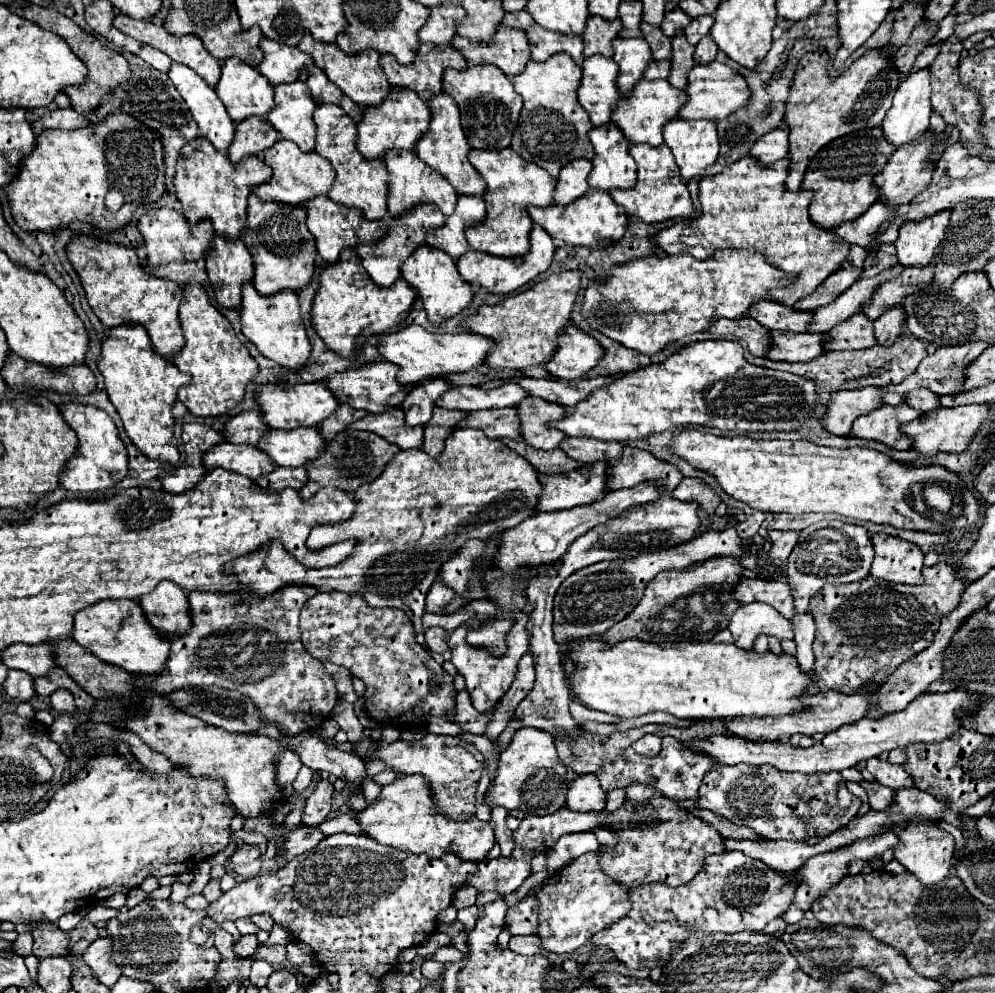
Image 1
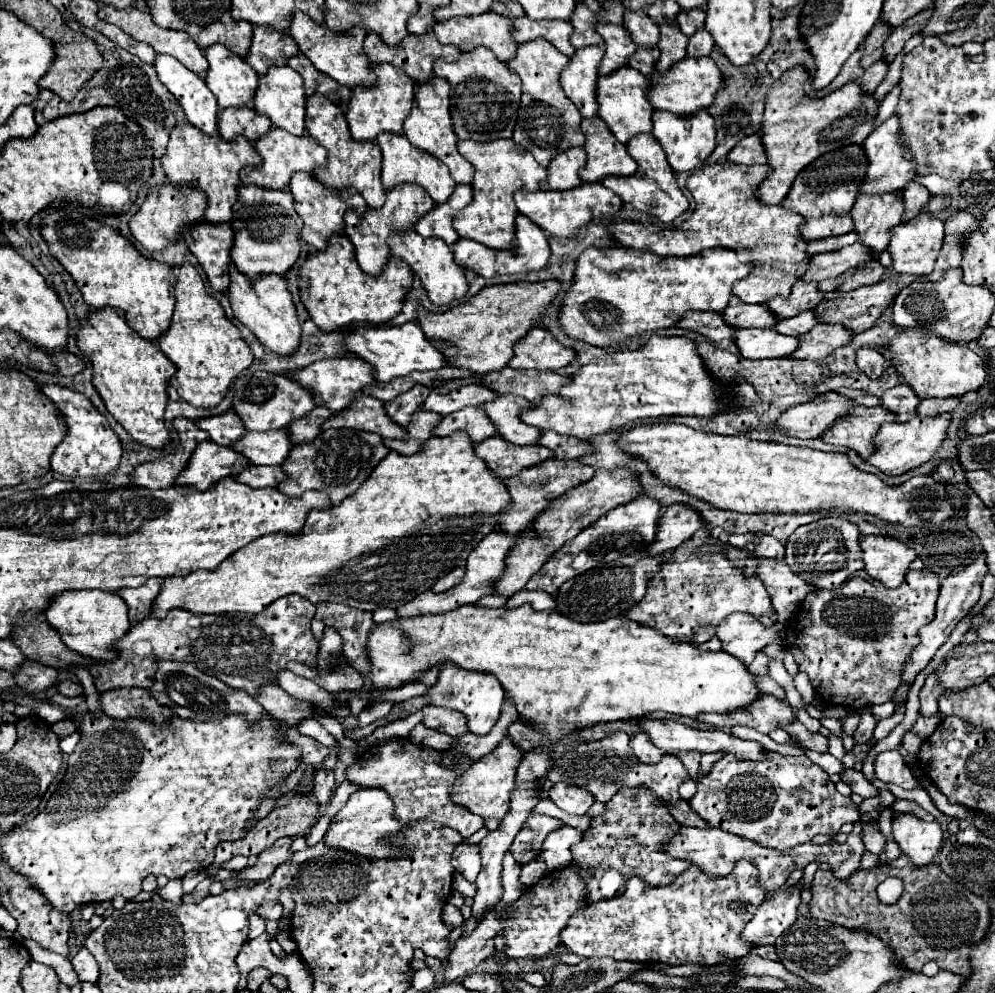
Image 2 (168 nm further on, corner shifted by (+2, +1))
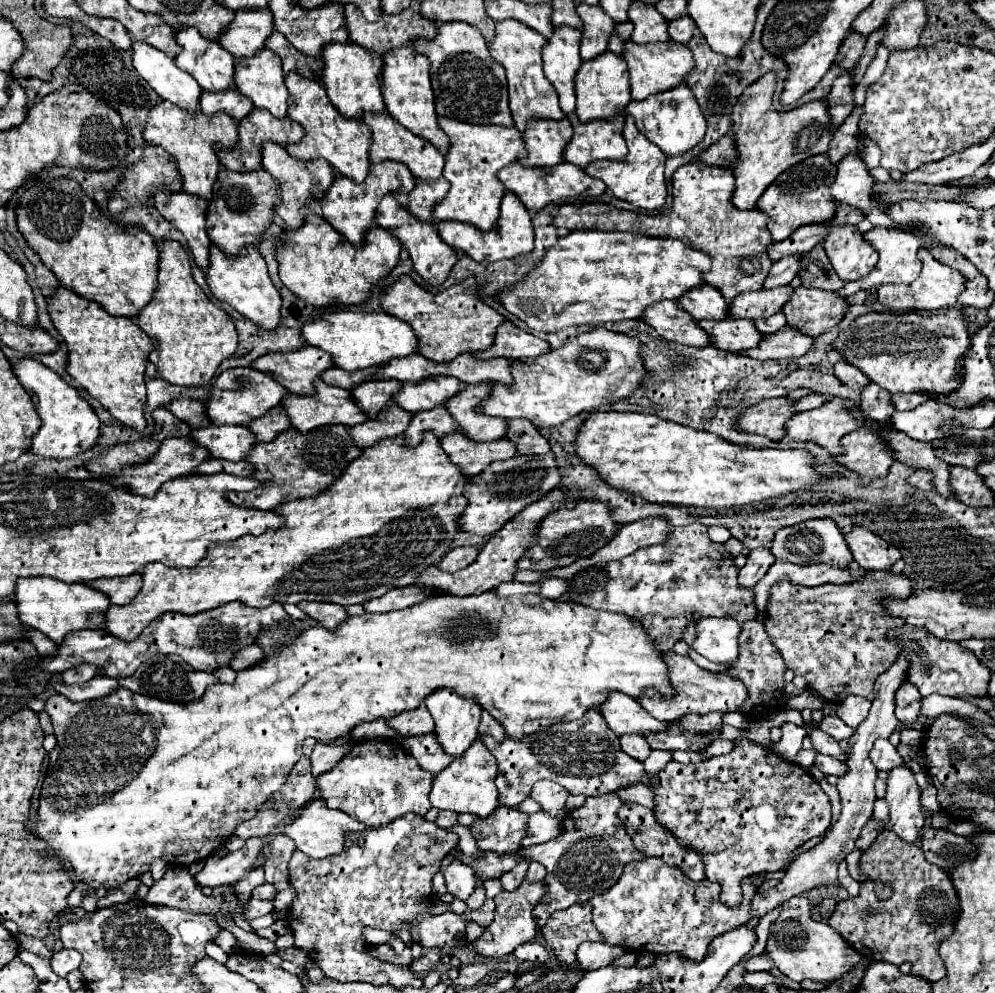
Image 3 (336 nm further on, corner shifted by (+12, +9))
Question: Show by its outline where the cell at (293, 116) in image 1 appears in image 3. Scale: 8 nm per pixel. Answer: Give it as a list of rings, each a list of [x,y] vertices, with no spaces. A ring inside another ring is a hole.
[[[269,51],[237,61],[237,85],[245,97],[253,101],[257,109],[267,109],[275,117],[287,117],[287,87],[283,83],[281,59]]]

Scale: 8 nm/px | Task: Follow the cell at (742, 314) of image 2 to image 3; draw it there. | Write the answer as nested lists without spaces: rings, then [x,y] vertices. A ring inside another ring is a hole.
[[[709,285],[685,293],[685,297],[681,297],[679,303],[697,321],[701,321],[701,319],[723,321],[725,317],[729,317],[729,305],[725,303],[723,295],[717,293],[717,289],[715,287],[709,287]]]

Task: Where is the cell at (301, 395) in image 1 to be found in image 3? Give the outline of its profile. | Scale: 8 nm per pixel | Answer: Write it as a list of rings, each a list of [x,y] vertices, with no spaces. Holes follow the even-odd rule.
[[[253,367],[227,369],[215,379],[211,387],[207,415],[217,425],[249,425],[251,421],[263,417],[271,407],[279,405],[285,395],[289,395],[289,391],[263,371],[257,371]]]

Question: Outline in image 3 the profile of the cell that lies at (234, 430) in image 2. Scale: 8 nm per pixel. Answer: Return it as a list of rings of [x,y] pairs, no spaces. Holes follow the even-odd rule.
[[[175,399],[173,405],[169,405],[169,411],[175,413],[175,417],[181,417],[181,421],[187,421],[191,427],[209,427],[211,419],[207,417],[205,405],[201,401],[193,399]]]

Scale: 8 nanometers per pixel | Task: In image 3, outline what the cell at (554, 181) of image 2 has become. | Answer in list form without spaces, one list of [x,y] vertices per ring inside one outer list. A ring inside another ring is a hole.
[[[569,119],[563,121],[533,121],[529,133],[525,133],[527,157],[521,161],[523,167],[555,167],[563,161],[563,149],[573,137]]]

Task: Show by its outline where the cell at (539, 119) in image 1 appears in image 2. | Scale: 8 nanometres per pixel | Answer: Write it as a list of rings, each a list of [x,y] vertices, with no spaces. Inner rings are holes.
[[[543,39],[519,45],[515,59],[509,61],[509,69],[515,71],[523,81],[523,95],[513,141],[531,151],[541,167],[547,167],[553,155],[571,147],[581,147],[585,143],[585,135],[579,129],[583,117],[575,109],[575,105],[565,97],[559,85],[559,73],[567,63],[569,57],[559,53],[559,49],[555,49],[549,41]]]

